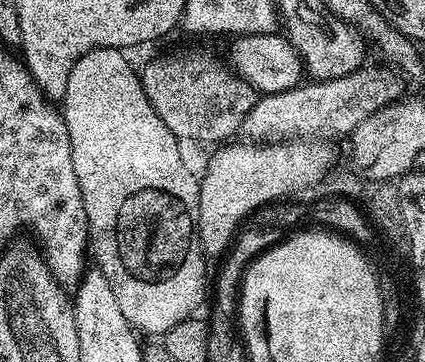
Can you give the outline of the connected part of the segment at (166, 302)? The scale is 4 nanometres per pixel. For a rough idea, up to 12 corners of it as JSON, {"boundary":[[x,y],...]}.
{"boundary":[[124,49],[67,76],[91,258],[163,336],[205,298],[198,175]]}

